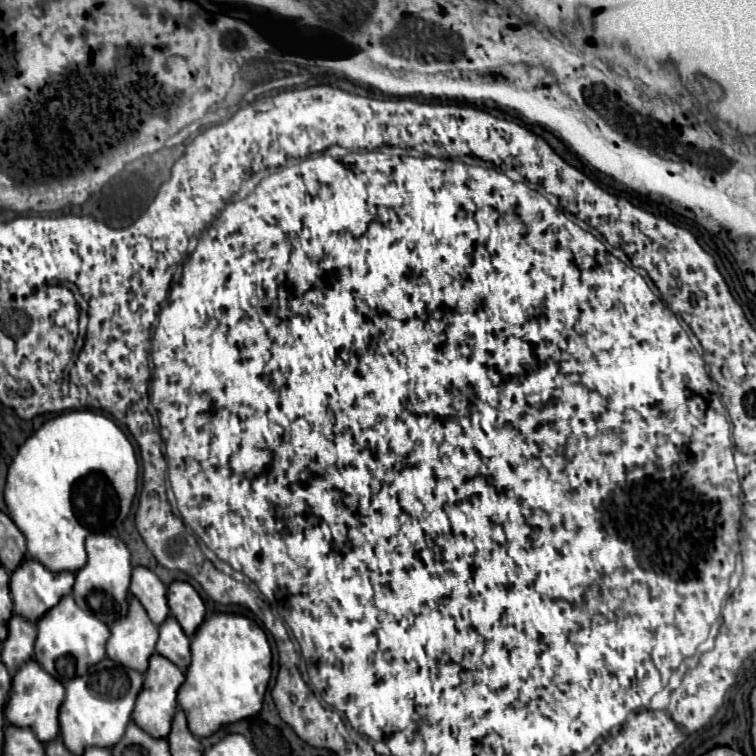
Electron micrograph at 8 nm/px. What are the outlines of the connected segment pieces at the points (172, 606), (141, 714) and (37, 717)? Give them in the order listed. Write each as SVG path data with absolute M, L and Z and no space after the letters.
M173 581L167 589L167 599L171 615L191 637L205 619L205 605L199 593L187 581Z
M159 653L151 655L149 667L145 673L143 691L139 691L139 699L135 703L133 721L153 737L167 737L171 731L173 715L177 711L177 689L181 687L183 681L185 681L185 675L179 667L175 667L175 663L171 663L167 657L159 655Z
M31 659L31 663L23 663L23 667L19 667L19 671L13 675L11 695L7 697L3 713L11 725L31 727L39 741L49 743L59 733L59 705L63 703L63 697L65 687L57 679L47 675L47 671L43 671L43 667L39 667L39 663Z

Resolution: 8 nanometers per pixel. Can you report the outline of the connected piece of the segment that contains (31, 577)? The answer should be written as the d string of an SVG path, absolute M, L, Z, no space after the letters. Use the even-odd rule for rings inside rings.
M23 559L23 563L11 573L11 599L13 599L13 611L29 621L37 621L41 615L45 615L51 607L59 603L63 595L69 595L73 589L75 577L69 571L53 573L45 569L39 561L35 559Z

